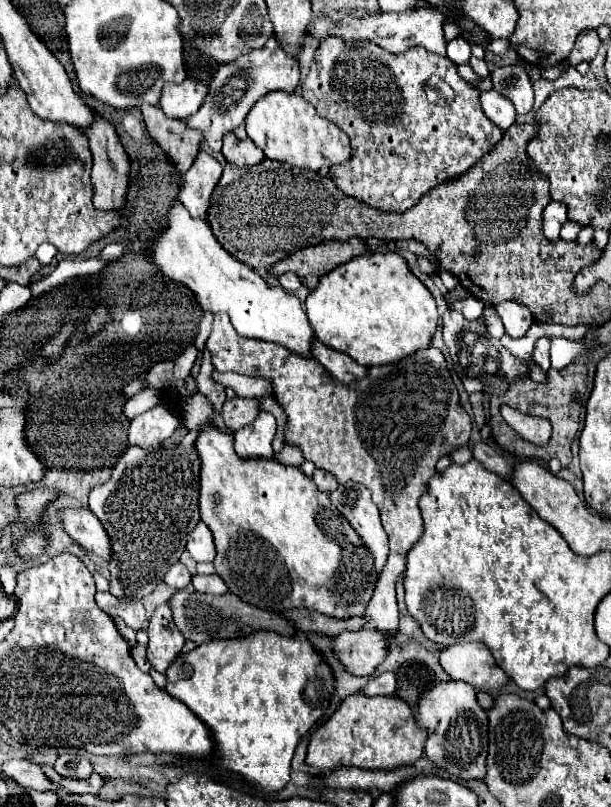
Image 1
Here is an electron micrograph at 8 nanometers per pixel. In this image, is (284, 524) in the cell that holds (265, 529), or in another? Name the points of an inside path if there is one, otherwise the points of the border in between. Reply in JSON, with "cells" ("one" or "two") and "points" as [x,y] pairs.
{"cells":"one","points":[[268,530]]}

